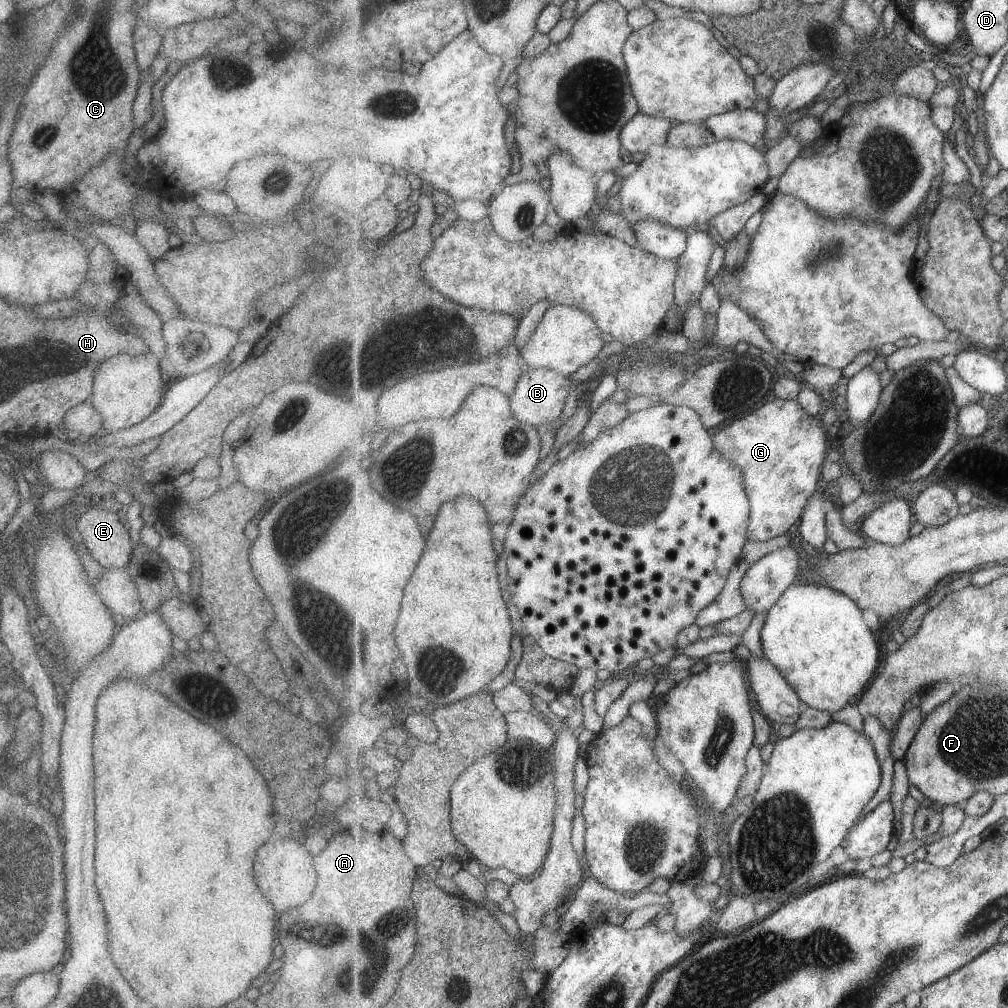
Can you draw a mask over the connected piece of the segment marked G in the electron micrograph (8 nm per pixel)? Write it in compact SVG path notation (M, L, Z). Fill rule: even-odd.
M772 397L749 415L734 420L731 425L721 426L715 434L714 447L722 457L739 467L745 477L751 509L747 529L749 541L784 540L791 526L799 522L806 510L807 501L822 487L821 468L829 450L827 440L829 438L821 416L809 414L797 399L792 401Z

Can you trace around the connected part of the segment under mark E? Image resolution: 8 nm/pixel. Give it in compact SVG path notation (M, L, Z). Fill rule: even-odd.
M100 506L89 507L79 515L76 527L87 550L103 569L123 568L129 564L133 544L119 509L108 511Z

